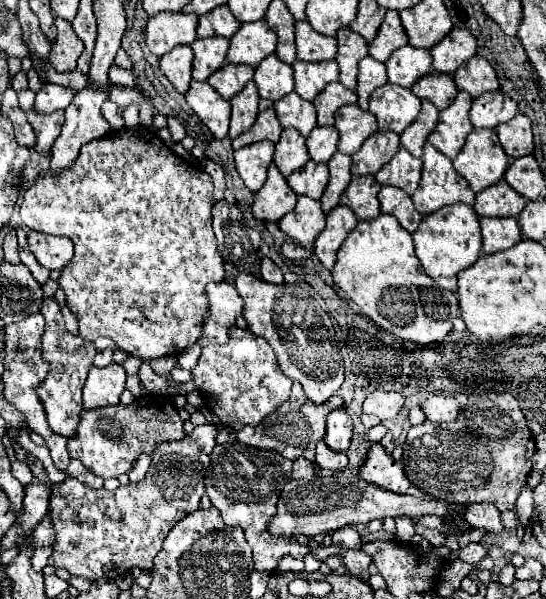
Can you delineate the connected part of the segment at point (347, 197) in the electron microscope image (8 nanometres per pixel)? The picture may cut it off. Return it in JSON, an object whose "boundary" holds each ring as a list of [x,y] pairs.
{"boundary":[[[354,176],[350,186],[340,196],[340,204],[354,210],[358,220],[372,220],[380,216],[380,202],[376,198],[382,186],[374,176]]]}

